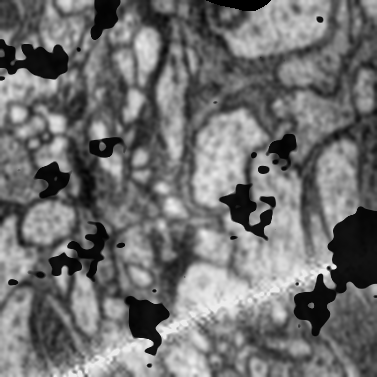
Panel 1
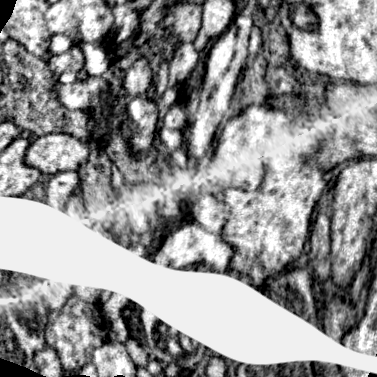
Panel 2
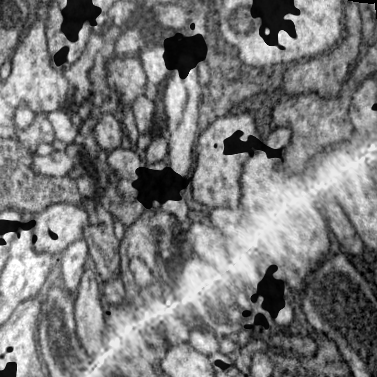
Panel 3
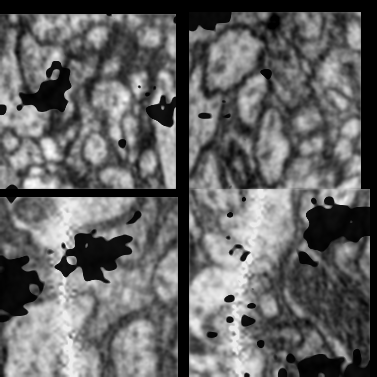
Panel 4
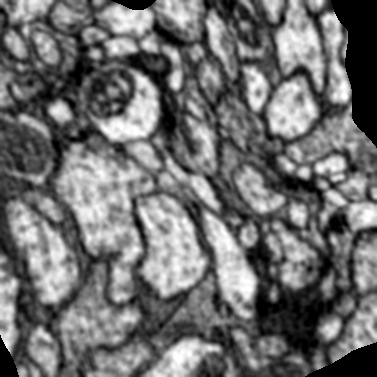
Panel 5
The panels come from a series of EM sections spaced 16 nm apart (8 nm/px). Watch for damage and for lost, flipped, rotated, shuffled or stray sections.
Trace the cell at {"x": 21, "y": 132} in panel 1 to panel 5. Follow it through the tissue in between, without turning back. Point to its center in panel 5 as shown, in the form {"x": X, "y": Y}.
{"x": 353, "y": 188}

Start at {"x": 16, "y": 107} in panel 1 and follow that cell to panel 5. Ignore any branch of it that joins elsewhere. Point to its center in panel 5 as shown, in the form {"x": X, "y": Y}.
{"x": 376, "y": 194}

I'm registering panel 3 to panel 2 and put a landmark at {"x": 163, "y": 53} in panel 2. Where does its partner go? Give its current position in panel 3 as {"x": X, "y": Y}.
{"x": 123, "y": 107}

